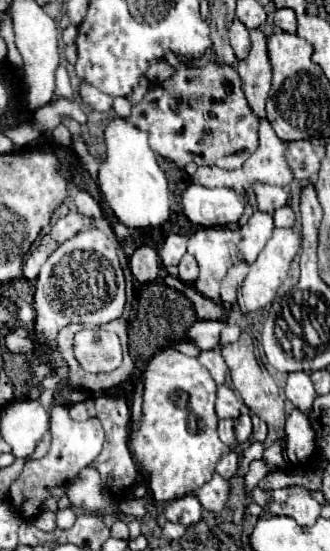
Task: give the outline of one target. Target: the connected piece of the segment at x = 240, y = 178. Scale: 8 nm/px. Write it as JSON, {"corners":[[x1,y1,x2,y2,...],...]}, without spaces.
{"corners":[[267,120,261,122,259,126,259,146,257,150,247,158,247,162,239,168,227,170,227,168,219,168,219,166,199,166,197,172,193,174,193,182,207,186,207,188,215,188,215,186,229,186,233,190,249,190,253,184,275,184,275,186,287,186,293,180,293,174,285,162,285,144,281,140,273,140,273,128]]}

